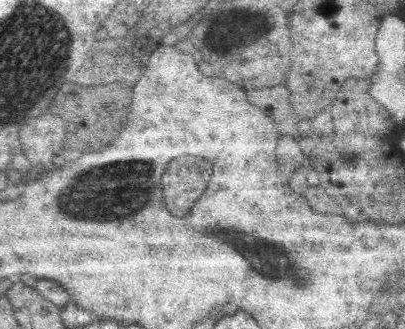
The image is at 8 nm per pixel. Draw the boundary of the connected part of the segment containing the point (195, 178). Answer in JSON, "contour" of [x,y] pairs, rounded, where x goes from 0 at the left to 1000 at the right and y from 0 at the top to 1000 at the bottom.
{"contour":[[[440,477],[430,483],[400,550],[405,550],[405,593],[410,632],[435,657],[459,653],[484,605],[504,587],[509,562],[519,556],[523,495],[499,477]]]}

